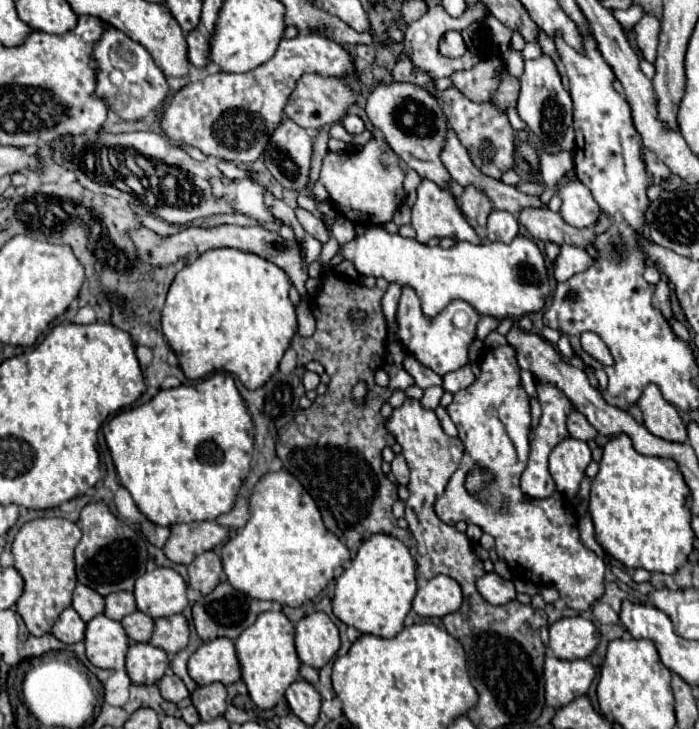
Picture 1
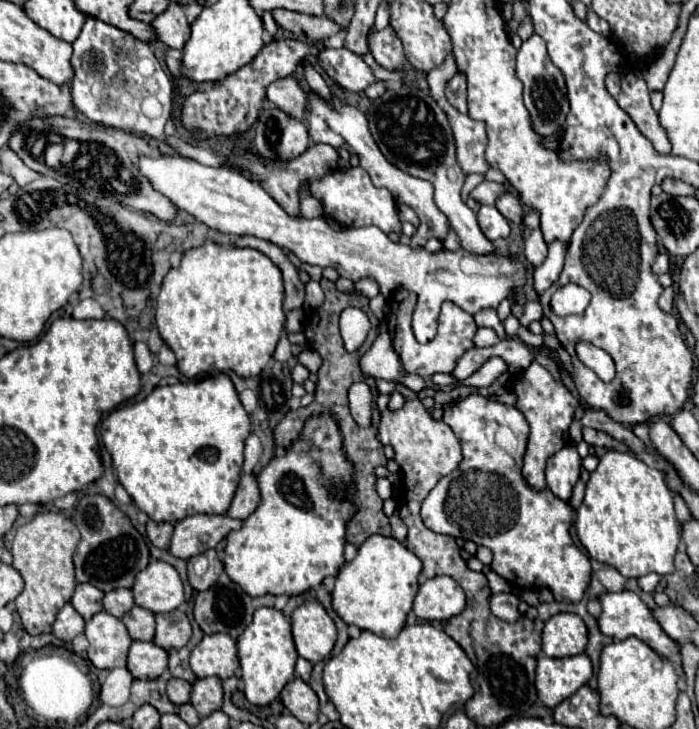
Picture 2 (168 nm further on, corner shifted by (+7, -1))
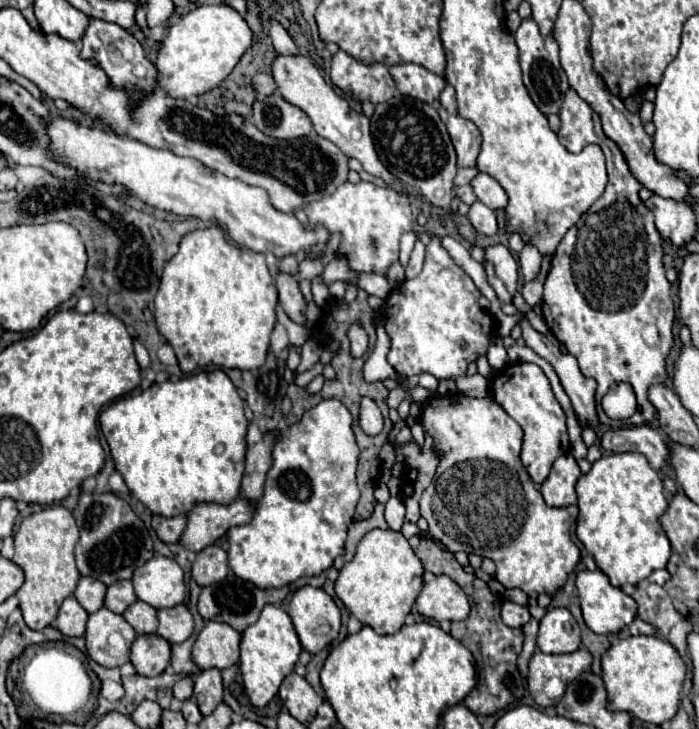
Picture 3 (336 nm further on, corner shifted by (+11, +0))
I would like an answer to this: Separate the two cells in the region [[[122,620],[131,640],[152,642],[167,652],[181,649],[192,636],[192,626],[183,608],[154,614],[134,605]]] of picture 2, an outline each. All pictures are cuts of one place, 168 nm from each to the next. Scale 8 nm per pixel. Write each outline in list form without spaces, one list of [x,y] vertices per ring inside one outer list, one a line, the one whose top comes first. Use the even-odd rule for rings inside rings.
[[[134,605],[122,620],[131,640],[153,642],[156,633],[156,617],[149,609]]]
[[[183,608],[158,613],[155,617],[156,633],[152,642],[155,645],[168,652],[171,649],[181,649],[191,639],[192,626]]]

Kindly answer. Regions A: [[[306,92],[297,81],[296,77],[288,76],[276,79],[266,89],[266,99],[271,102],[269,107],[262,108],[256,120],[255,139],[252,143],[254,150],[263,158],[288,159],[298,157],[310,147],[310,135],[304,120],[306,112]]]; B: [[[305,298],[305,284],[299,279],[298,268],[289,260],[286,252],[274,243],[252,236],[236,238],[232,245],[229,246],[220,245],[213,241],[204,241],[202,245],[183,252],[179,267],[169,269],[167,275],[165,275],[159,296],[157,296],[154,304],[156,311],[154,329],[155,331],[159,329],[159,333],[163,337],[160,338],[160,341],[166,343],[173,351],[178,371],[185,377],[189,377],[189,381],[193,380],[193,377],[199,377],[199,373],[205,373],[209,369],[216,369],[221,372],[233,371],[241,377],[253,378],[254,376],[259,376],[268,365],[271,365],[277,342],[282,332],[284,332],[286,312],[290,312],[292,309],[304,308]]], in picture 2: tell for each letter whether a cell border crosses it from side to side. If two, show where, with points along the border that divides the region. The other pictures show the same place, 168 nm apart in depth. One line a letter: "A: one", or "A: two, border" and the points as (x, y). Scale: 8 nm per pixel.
A: two, border (271, 103), (274, 103), (291, 116), (304, 121)
B: two, border (232, 245), (256, 248), (275, 265), (281, 273), (283, 284), (281, 306), (285, 312)

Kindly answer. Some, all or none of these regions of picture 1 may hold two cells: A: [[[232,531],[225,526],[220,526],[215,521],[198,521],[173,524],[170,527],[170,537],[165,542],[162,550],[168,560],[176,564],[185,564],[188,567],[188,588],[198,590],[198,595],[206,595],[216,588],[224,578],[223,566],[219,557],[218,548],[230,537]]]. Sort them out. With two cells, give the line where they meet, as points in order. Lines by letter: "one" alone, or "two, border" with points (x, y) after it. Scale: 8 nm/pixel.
A: two, border (217, 550), (202, 551), (187, 565)

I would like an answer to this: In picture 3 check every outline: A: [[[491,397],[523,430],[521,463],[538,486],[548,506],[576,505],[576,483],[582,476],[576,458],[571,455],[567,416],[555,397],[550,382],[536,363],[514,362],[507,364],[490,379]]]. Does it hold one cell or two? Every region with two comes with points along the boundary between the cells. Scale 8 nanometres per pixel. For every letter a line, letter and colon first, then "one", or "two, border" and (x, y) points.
A: two, border (569, 453), (559, 455), (552, 462), (550, 470), (539, 488)

